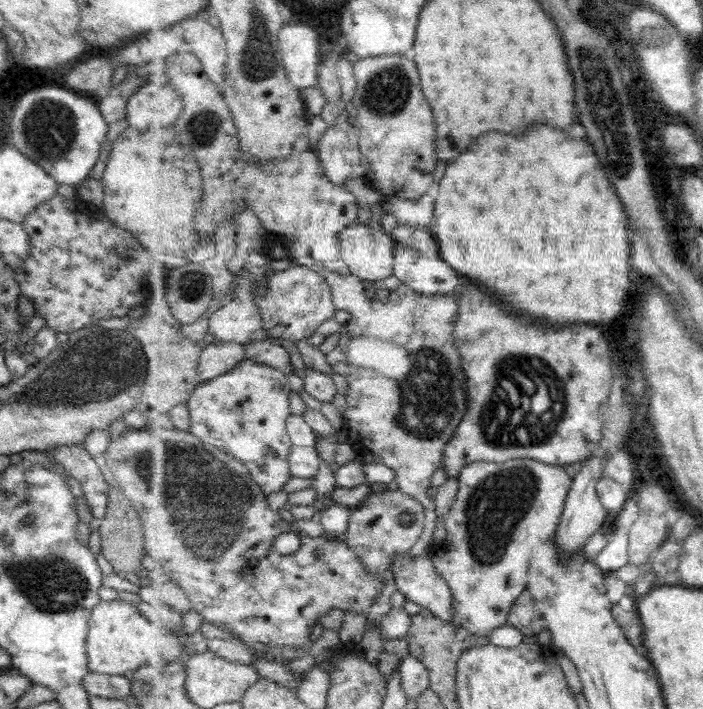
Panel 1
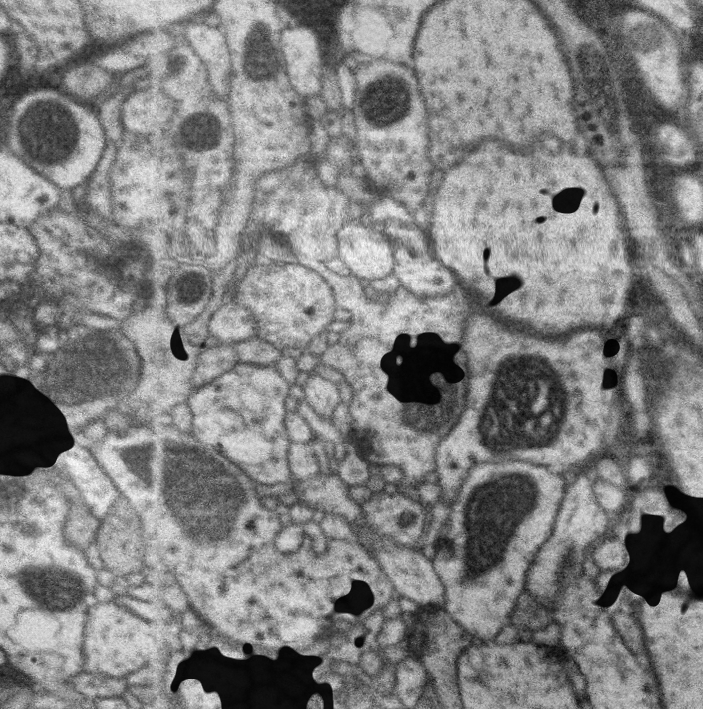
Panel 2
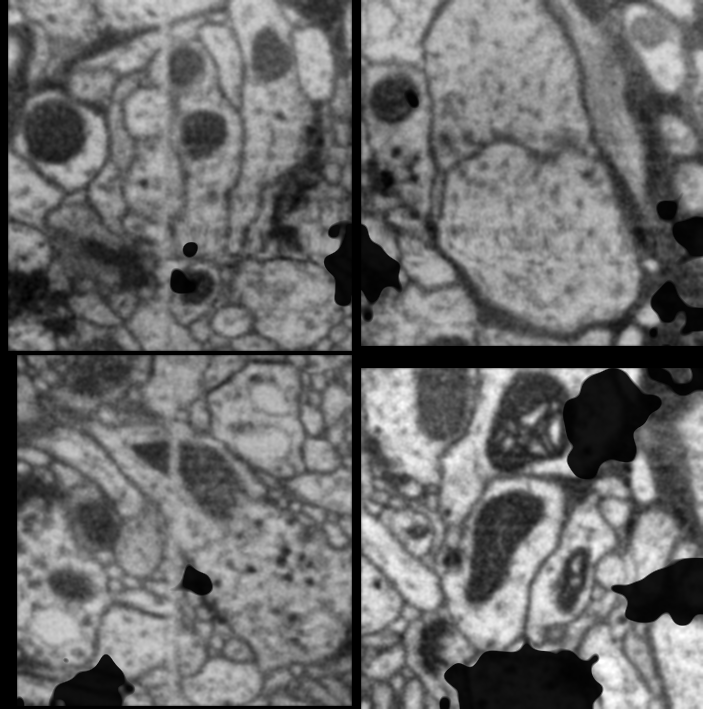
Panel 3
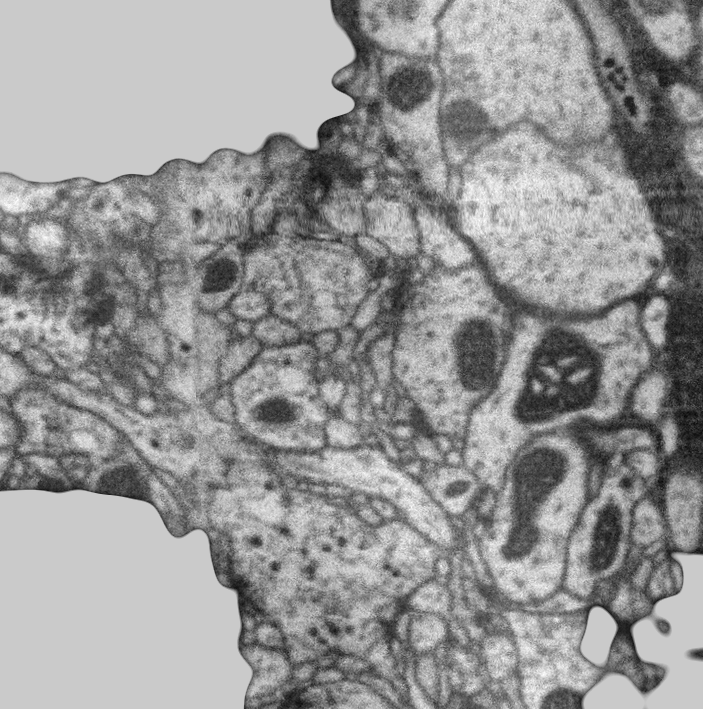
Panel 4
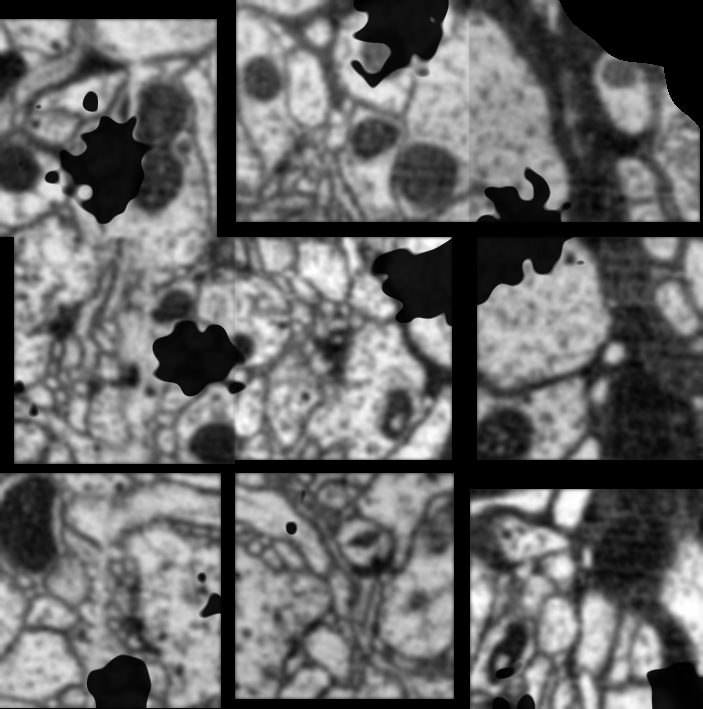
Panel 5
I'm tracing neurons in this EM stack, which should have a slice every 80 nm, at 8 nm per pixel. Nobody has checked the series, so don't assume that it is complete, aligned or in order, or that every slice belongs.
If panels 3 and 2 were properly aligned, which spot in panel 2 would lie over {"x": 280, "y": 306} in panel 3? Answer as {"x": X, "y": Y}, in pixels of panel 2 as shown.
{"x": 272, "y": 310}

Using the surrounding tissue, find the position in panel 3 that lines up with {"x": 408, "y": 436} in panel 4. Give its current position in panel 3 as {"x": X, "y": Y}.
{"x": 376, "y": 476}

